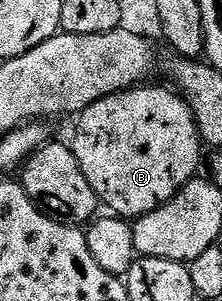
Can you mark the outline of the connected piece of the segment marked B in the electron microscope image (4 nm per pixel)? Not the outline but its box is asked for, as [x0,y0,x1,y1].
[73,84,205,220]

